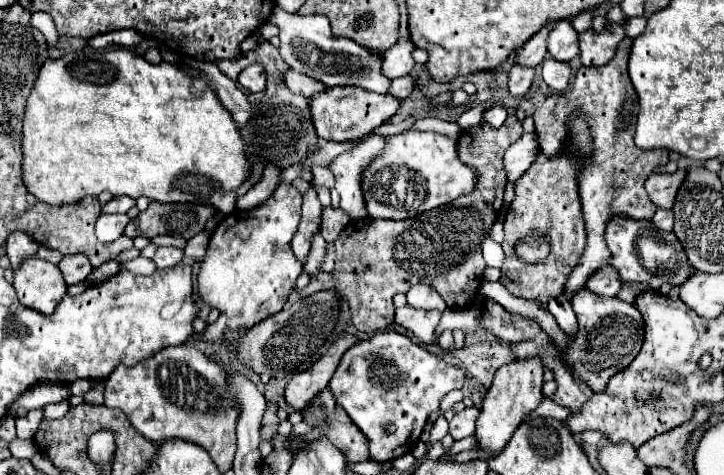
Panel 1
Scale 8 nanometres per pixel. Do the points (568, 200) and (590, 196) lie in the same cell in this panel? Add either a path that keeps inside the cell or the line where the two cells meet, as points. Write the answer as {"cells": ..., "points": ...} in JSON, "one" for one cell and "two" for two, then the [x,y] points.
{"cells":"two","points":[[567,280],[573,269],[577,266],[586,247],[586,231],[576,180],[578,163],[575,157]]}

